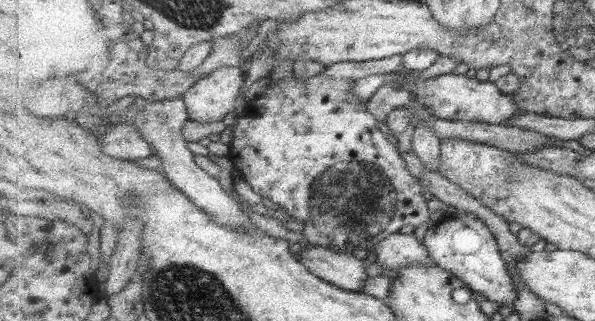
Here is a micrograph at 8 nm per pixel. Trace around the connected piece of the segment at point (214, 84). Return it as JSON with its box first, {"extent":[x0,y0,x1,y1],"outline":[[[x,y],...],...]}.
{"extent":[182,65,245,123],"outline":[[[238,65],[218,68],[198,79],[182,97],[188,108],[188,119],[200,123],[229,122],[245,75],[245,66]]]}

